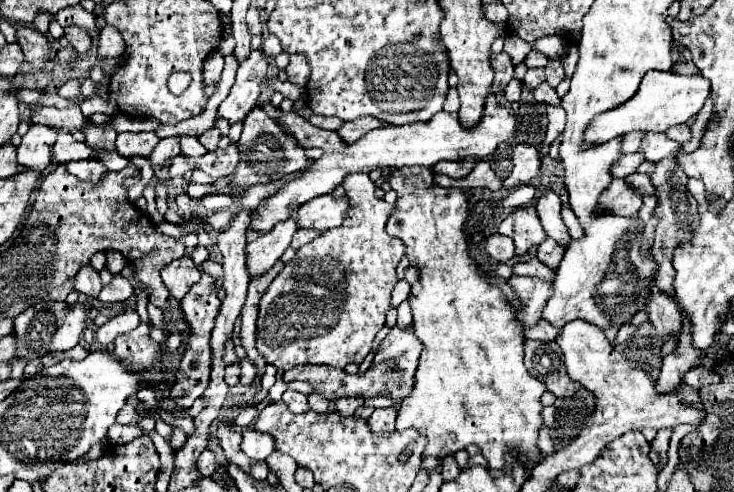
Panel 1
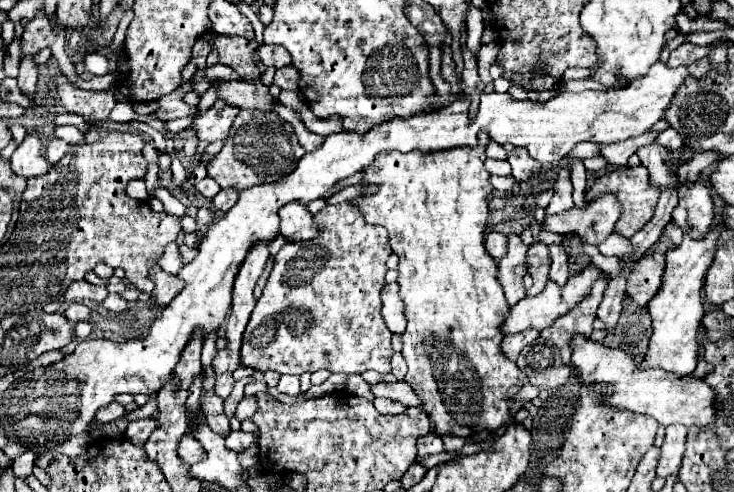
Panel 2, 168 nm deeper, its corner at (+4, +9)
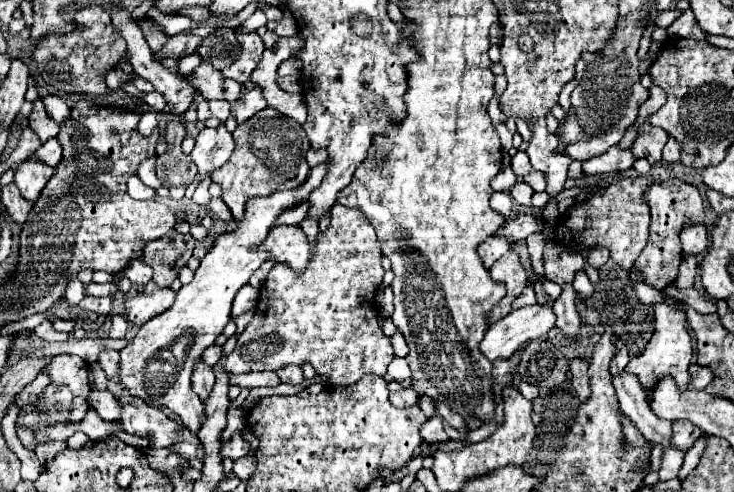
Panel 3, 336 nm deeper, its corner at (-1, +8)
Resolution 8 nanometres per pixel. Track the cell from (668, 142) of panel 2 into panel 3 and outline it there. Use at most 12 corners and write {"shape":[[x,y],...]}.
{"shape":[[668,139],[662,157],[668,163],[680,161],[680,145]]}

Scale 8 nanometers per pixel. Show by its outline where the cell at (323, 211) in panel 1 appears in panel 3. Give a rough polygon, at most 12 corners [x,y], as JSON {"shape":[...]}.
{"shape":[[274,225],[258,249],[300,273],[310,243],[300,225]]}

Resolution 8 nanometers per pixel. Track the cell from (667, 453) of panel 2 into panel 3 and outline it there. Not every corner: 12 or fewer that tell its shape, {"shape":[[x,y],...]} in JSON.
{"shape":[[674,421],[670,445],[690,449],[702,431],[690,421]]}

